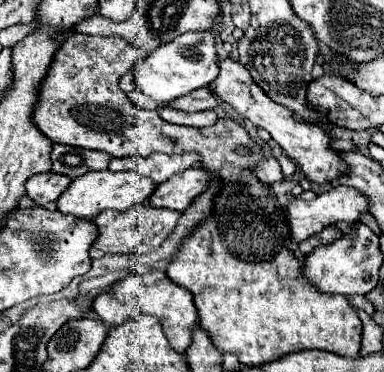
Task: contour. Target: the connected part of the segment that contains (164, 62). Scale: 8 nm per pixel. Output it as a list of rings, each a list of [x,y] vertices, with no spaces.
[[[221,16],[215,18],[215,26],[205,32],[189,32],[187,36],[181,34],[179,38],[167,42],[165,46],[155,48],[155,52],[145,54],[133,68],[135,82],[141,92],[153,98],[159,104],[171,102],[191,90],[209,86],[215,76],[219,76],[217,54],[215,54],[215,34],[221,32]]]

